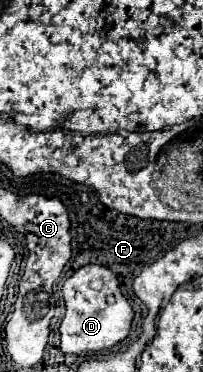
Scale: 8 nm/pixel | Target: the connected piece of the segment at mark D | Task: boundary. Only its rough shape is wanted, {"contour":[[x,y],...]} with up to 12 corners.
{"contour":[[110,268],[64,282],[60,350],[110,348],[134,312]]}

